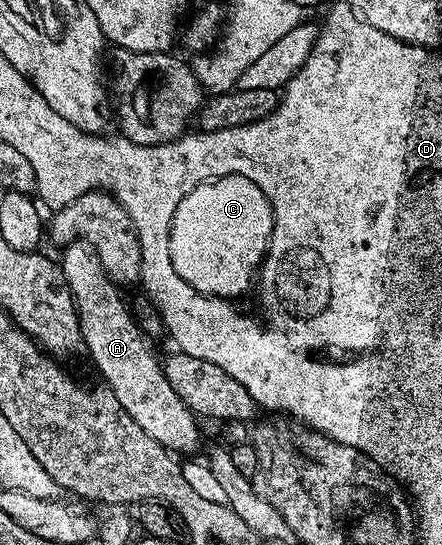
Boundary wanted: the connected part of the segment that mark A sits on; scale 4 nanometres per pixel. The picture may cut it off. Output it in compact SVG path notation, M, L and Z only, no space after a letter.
M73 241L63 250L62 268L68 289L76 301L80 316L80 330L84 336L83 348L88 349L96 369L101 373L103 384L122 403L126 415L150 435L163 449L173 454L192 455L200 445L198 418L174 395L174 387L164 374L163 364L148 350L145 334L134 313L128 310L121 290L102 267L94 247L84 241Z

